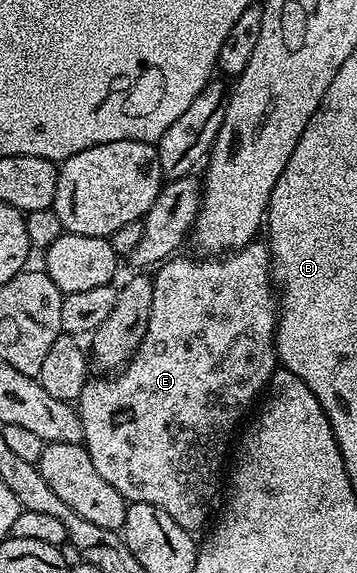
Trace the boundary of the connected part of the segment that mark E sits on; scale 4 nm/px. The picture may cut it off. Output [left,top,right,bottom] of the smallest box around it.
[78,240,278,535]

